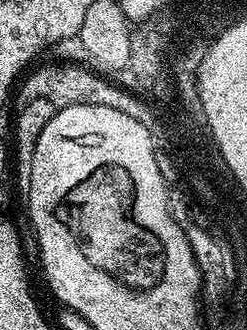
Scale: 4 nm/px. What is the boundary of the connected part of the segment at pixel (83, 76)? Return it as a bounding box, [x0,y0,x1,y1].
[17,63,156,130]

